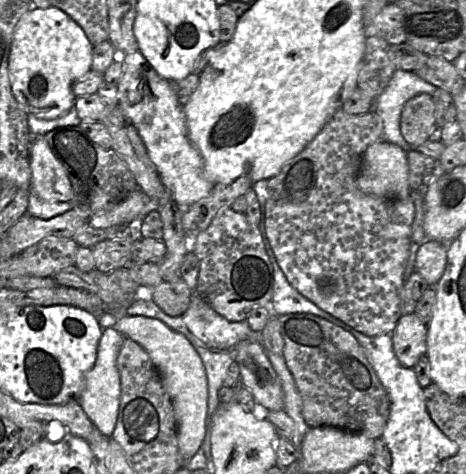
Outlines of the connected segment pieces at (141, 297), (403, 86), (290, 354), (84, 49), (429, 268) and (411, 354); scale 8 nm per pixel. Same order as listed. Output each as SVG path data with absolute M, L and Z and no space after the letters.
M137 287L135 300L128 308L110 308L110 312L98 315L98 322L104 329L114 327L116 321L126 316L142 315L162 321L169 328L180 332L194 346L203 362L208 384L208 411L209 426L211 418L217 410L220 400L218 393L223 385L223 380L228 366L235 361L238 345L245 340L255 340L261 342L261 332L253 331L249 328L246 321L229 321L215 312L203 299L192 292L188 309L180 316L170 316L162 311L151 298L153 287Z
M396 69L388 85L372 107L383 122L383 140L399 146L404 151L413 148L404 139L400 130L403 106L412 97L427 93L433 95L438 87L421 79L414 72Z
M289 313L277 318L284 341L282 356L300 394L306 424L310 428L334 427L373 440L381 438L389 419L391 401L356 338L343 328L310 313Z
M50 6L26 11L14 27L8 57L11 90L19 107L40 119L53 119L74 104L73 85L91 69L92 47L83 29L64 11Z
M427 239L416 256L416 271L429 286L436 286L447 265L448 243Z
M415 312L401 316L390 336L394 353L405 368L414 368L427 353L428 325Z

